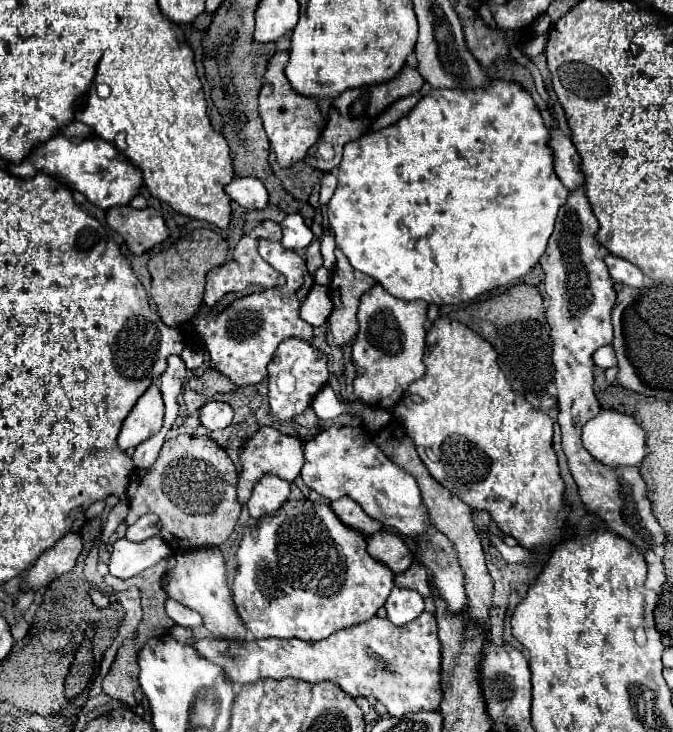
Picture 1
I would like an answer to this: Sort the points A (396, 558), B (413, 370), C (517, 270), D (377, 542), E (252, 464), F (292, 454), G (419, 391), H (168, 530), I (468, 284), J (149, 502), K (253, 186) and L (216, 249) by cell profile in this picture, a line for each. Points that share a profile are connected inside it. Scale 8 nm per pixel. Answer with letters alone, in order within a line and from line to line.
A D
B
C I
E F
G
H J
K
L

